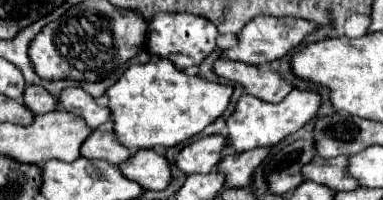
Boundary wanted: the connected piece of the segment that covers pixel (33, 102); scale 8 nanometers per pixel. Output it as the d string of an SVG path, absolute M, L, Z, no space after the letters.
M39 85L25 87L23 103L25 107L29 107L29 111L33 111L33 115L41 115L41 113L49 113L57 109L57 97L53 97Z

